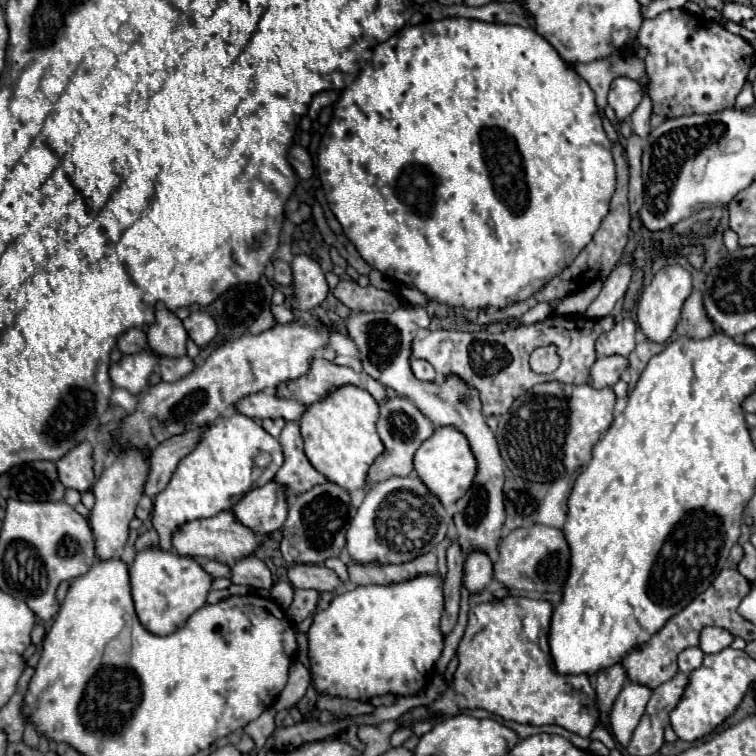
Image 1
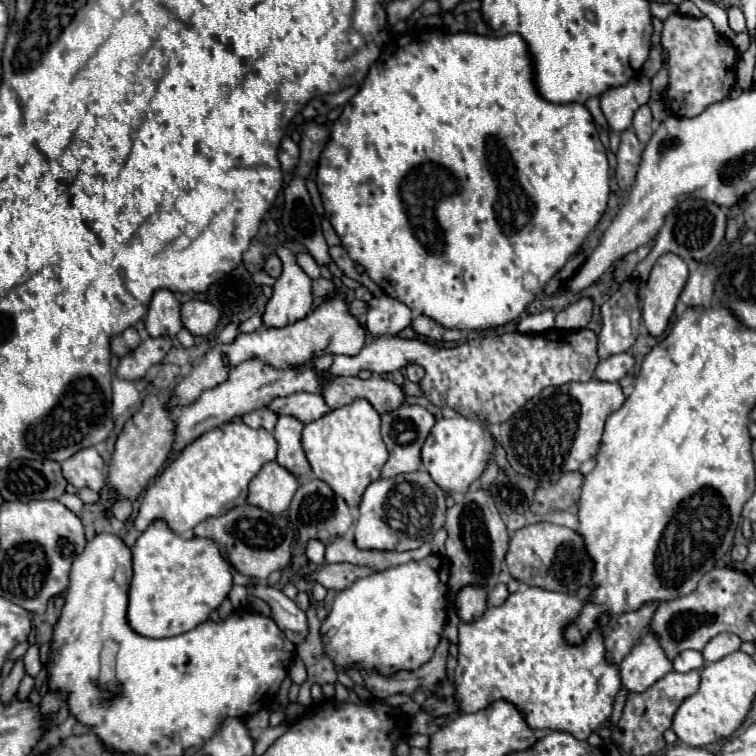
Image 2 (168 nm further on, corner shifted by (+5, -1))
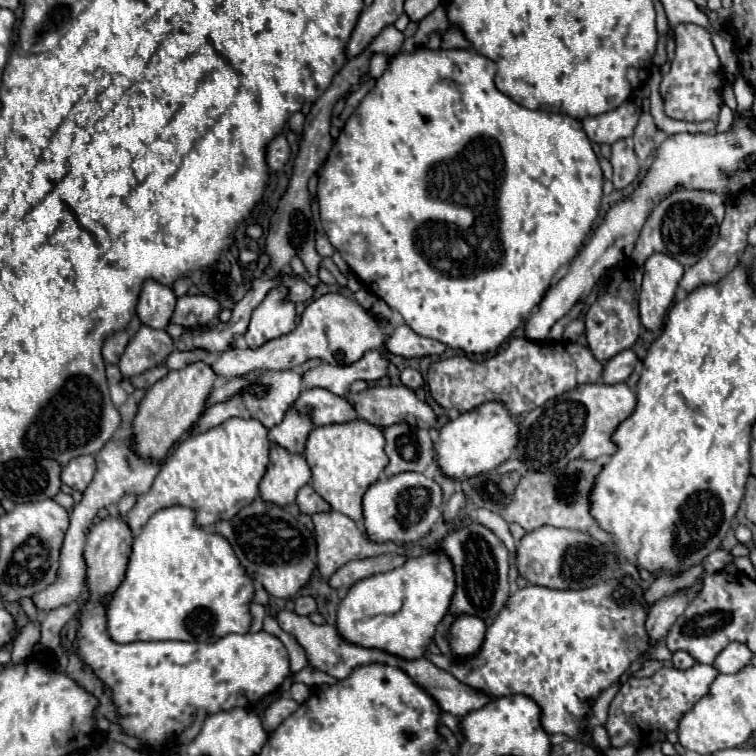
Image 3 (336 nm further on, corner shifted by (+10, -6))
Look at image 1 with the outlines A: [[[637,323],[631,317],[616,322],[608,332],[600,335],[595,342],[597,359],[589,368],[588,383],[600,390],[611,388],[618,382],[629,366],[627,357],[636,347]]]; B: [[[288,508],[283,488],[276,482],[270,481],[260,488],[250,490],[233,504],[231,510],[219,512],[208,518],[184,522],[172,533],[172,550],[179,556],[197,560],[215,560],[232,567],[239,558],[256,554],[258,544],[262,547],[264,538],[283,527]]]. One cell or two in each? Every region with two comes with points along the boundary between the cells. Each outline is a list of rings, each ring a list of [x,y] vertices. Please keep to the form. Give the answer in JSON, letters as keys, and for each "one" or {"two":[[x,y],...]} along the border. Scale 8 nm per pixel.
{"A":{"two":[[597,357],[615,354],[626,357]]},"B":{"two":[[231,510],[236,520],[263,538]]}}

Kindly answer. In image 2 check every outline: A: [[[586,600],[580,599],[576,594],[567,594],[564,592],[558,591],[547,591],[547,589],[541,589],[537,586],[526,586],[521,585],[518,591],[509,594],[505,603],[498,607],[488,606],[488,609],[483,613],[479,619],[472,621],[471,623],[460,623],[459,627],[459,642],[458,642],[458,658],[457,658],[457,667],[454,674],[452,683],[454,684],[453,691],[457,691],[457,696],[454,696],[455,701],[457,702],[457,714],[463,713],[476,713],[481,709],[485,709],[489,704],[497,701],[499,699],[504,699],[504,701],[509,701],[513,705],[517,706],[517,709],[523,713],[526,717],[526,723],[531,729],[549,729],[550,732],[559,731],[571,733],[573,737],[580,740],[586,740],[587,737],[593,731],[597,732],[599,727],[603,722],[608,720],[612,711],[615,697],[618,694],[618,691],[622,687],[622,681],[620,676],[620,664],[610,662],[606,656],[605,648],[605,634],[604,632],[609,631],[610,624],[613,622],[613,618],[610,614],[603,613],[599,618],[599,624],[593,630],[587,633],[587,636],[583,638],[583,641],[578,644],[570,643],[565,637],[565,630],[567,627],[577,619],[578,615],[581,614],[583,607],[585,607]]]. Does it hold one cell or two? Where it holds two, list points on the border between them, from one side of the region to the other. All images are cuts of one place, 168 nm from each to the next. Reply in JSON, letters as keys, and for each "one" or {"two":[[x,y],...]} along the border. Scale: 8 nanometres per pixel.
{"A":"one"}

